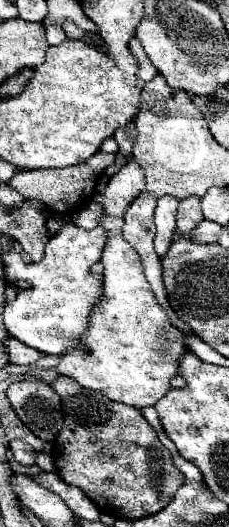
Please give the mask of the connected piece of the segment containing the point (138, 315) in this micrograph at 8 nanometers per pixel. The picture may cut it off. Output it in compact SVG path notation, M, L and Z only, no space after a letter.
M128 158L126 166L108 180L106 190L92 198L104 210L100 220L100 226L106 230L106 244L102 250L104 292L92 312L90 326L80 340L80 348L62 356L56 366L58 374L70 376L84 388L100 390L110 400L134 408L154 406L162 396L166 396L170 390L170 378L178 374L178 360L186 352L182 332L170 324L168 314L150 290L138 252L122 236L124 214L138 192L144 190L146 178L138 164L134 164L134 158Z

